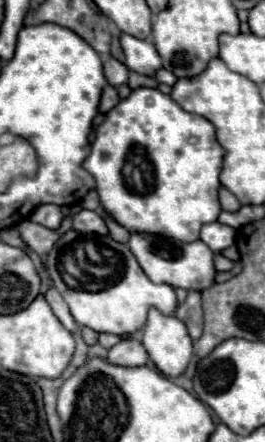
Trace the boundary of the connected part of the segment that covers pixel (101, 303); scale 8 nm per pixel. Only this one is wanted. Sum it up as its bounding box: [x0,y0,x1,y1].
[47,232,177,336]

